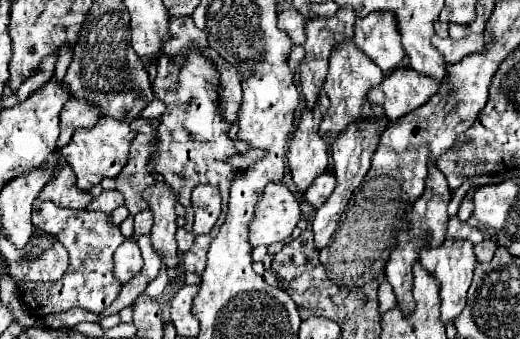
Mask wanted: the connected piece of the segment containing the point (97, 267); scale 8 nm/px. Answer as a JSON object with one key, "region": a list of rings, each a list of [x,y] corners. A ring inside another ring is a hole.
{"region":[[[36,198],[34,204],[34,226],[46,232],[52,232],[68,250],[70,266],[62,280],[58,282],[34,282],[34,284],[18,284],[18,292],[22,302],[36,318],[44,318],[48,314],[66,312],[70,308],[84,308],[94,314],[100,314],[116,292],[120,290],[114,276],[114,250],[124,242],[120,228],[112,224],[108,212],[92,212],[92,210],[68,210],[60,208],[54,202],[42,202]]]}

